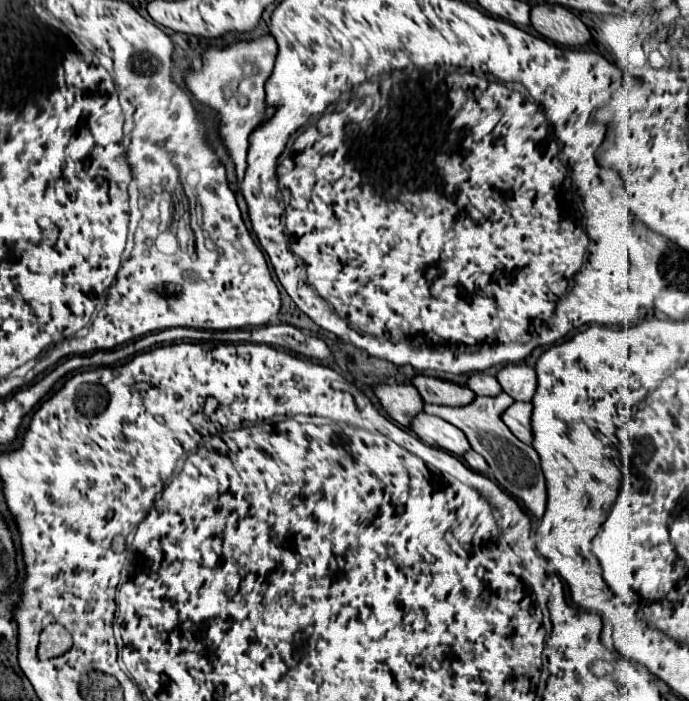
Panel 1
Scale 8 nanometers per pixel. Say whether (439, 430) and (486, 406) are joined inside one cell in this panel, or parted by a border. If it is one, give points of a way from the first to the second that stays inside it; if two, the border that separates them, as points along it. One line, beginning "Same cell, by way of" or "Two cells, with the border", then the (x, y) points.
Two cells, with the border (424, 412), (429, 415), (436, 415), (448, 421), (451, 425), (462, 429), (465, 435), (467, 435), (472, 450)

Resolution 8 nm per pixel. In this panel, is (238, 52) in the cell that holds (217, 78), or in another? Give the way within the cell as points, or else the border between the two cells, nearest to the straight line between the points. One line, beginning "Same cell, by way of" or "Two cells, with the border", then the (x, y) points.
Same cell, by way of (223, 64)

